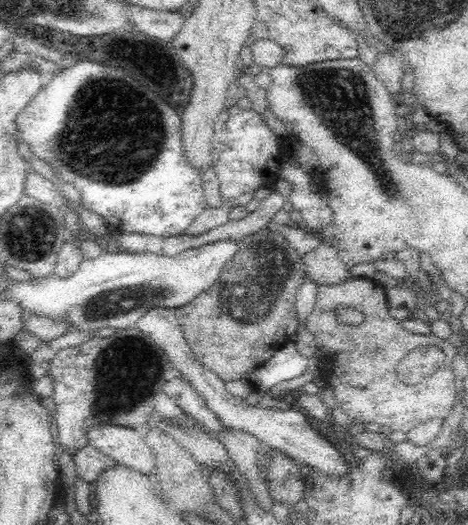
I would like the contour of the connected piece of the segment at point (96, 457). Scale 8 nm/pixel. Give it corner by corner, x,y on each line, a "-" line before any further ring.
85,445
72,456
76,475
87,483
97,481
100,472
117,465
111,457
98,451
94,446

